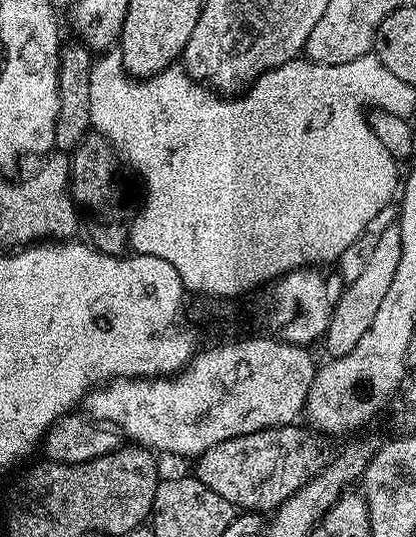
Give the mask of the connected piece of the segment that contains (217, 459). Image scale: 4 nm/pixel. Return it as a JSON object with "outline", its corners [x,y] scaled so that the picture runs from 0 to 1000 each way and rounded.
{"outline":[[[714,788],[675,790],[671,797],[637,797],[615,808],[529,823],[474,851],[464,885],[490,905],[519,912],[519,920],[565,948],[656,955],[798,855],[798,840],[784,829],[791,825],[772,810],[716,795]]]}

